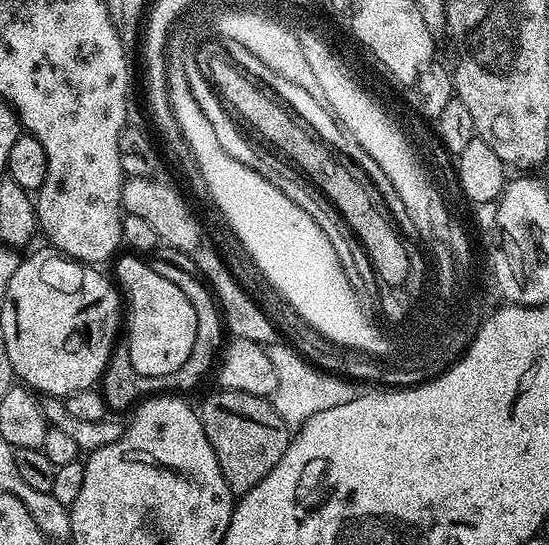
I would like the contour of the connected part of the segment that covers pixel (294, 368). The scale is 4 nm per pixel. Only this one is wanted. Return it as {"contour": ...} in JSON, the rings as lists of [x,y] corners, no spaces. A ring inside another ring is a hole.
{"contour":[[[275,340],[269,343],[266,351],[268,360],[272,360],[272,369],[276,371],[276,388],[272,401],[276,412],[284,419],[287,426],[291,428],[303,426],[308,419],[316,416],[316,412],[336,408],[336,404],[348,404],[348,400],[356,397],[353,381],[343,380],[336,374],[328,374],[316,369],[285,341]]]}

